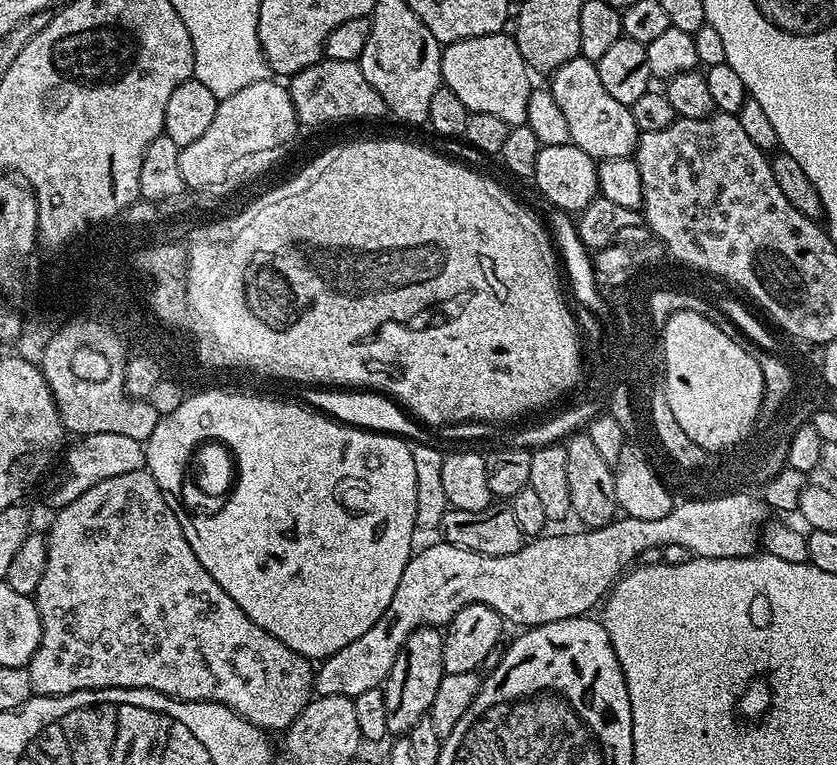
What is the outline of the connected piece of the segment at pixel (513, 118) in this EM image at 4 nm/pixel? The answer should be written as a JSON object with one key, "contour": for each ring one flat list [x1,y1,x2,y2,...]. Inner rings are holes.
{"contour":[[507,31,459,40,447,45,440,53,443,87,454,90,469,113,494,114,494,118,502,118,502,122,509,126,526,121,526,102,530,102,534,87,531,78,529,66,516,45,515,35]]}

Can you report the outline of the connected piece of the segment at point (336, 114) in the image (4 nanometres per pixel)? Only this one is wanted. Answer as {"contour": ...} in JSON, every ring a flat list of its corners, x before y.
{"contour":[[321,58,316,64,306,66,306,70,297,72,291,77,287,85,290,98,294,102,297,121,301,125,309,124,310,127,316,128,319,124,336,124,339,120,372,120,375,116,385,115,388,112,386,102,382,102,382,94,366,82,366,74,362,74,359,63,351,60,350,62,338,62]]}

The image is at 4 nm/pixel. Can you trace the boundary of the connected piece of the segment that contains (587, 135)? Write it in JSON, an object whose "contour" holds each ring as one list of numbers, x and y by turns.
{"contour":[[595,66,589,67,588,72,568,72,572,70,561,70,551,73,550,91,554,94,554,102,558,102,558,106,562,106,562,114,566,117,566,123,570,126,570,141,573,144,577,144,582,150,586,150,586,154,590,154,593,160,599,162,601,160,609,160,610,158,622,158,623,156,632,156,636,150,636,143,640,141,640,127,634,122,634,114,631,107,622,102,614,102,614,97,606,91,606,86,602,86,602,78,598,78,598,70]]}

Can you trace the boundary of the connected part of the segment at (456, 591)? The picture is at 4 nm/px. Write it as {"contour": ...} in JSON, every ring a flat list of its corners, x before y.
{"contour":[[732,490,727,495,705,500,684,498,673,506,666,518,634,518,621,515,601,528,580,530,584,532,564,532,561,536,541,534,529,539,524,547,519,548,514,554,505,556,483,556,474,550,459,548,447,542,432,544,421,552,419,549,408,560,406,570,402,570,402,582,398,582,398,590,394,590,394,598,390,598,390,606,386,606,382,618,378,618,378,622,374,622,374,626,370,626,370,630,366,630,362,638,354,638,350,646,342,646,340,652,328,657,315,669,315,695,355,698,366,690,381,687,409,634,416,628,448,625,454,614,462,610,462,606,485,604,503,616,509,625,520,624,519,626,524,628,536,628,546,622,558,622,562,618,591,613,591,608,595,604,597,607,608,595,617,577,629,566,635,565,639,555,651,547,664,549,671,544,677,544,686,546,686,550,690,550,693,557,702,558,738,558,753,555,761,543,762,529,769,519,770,509,759,495,751,494,748,490]]}

